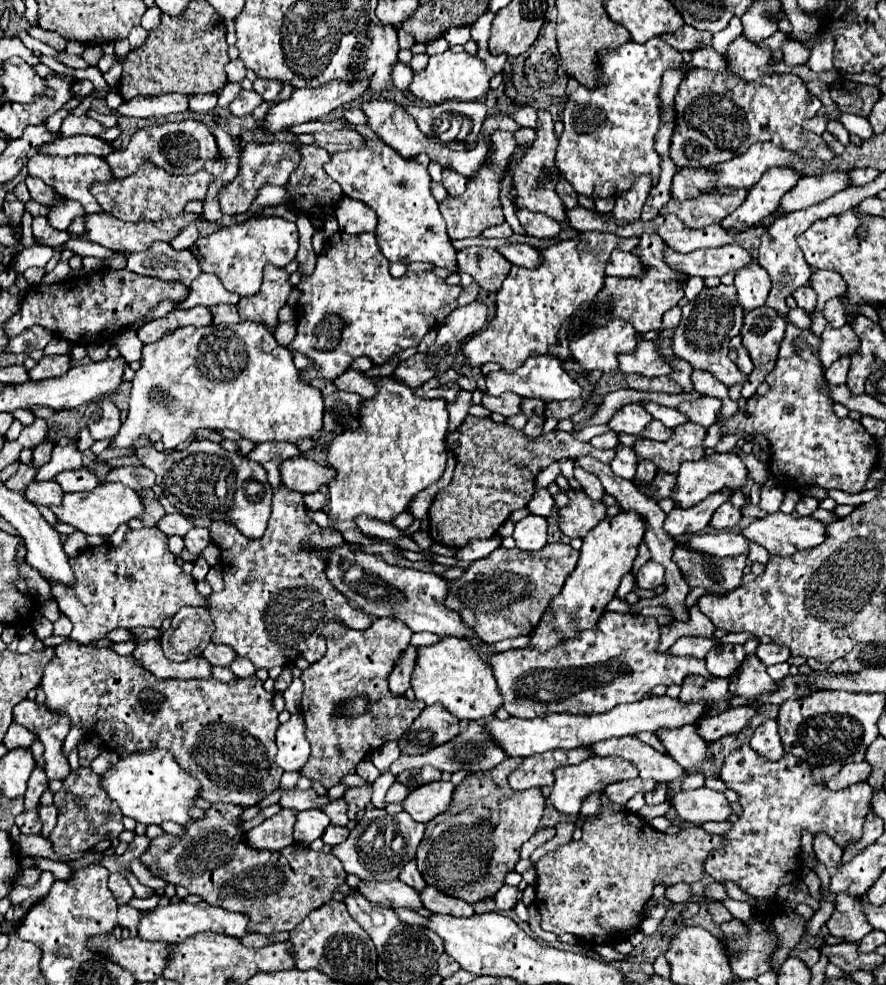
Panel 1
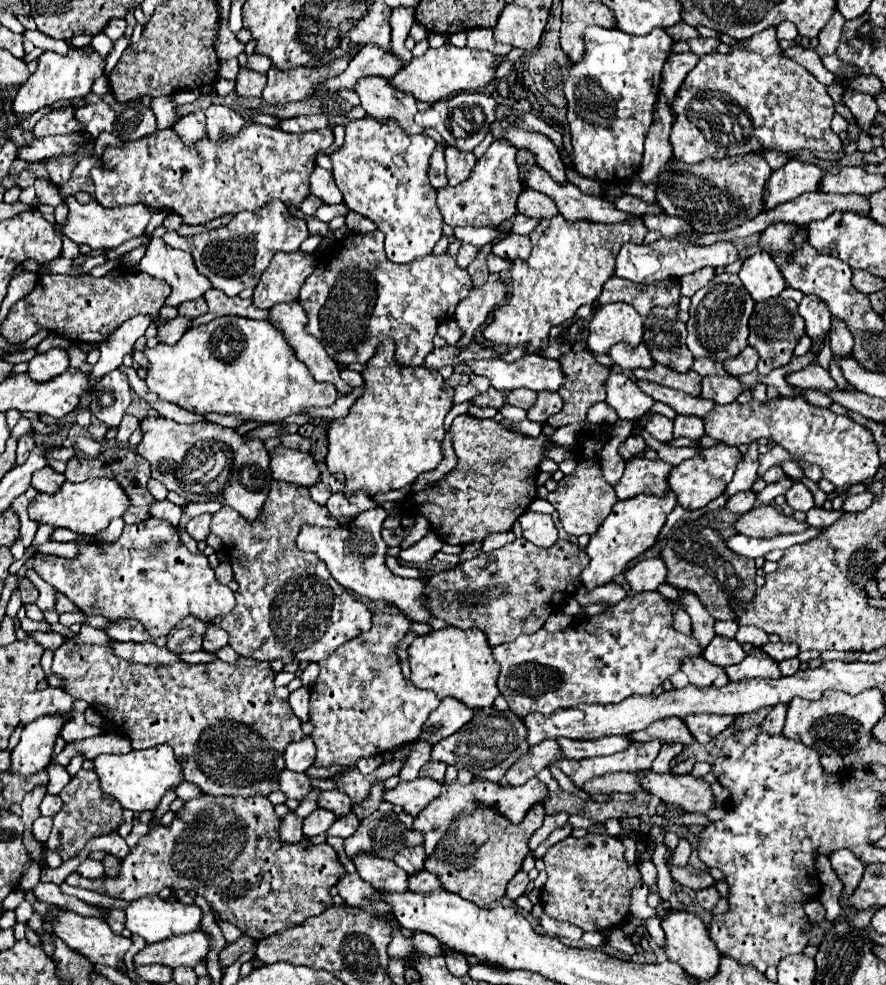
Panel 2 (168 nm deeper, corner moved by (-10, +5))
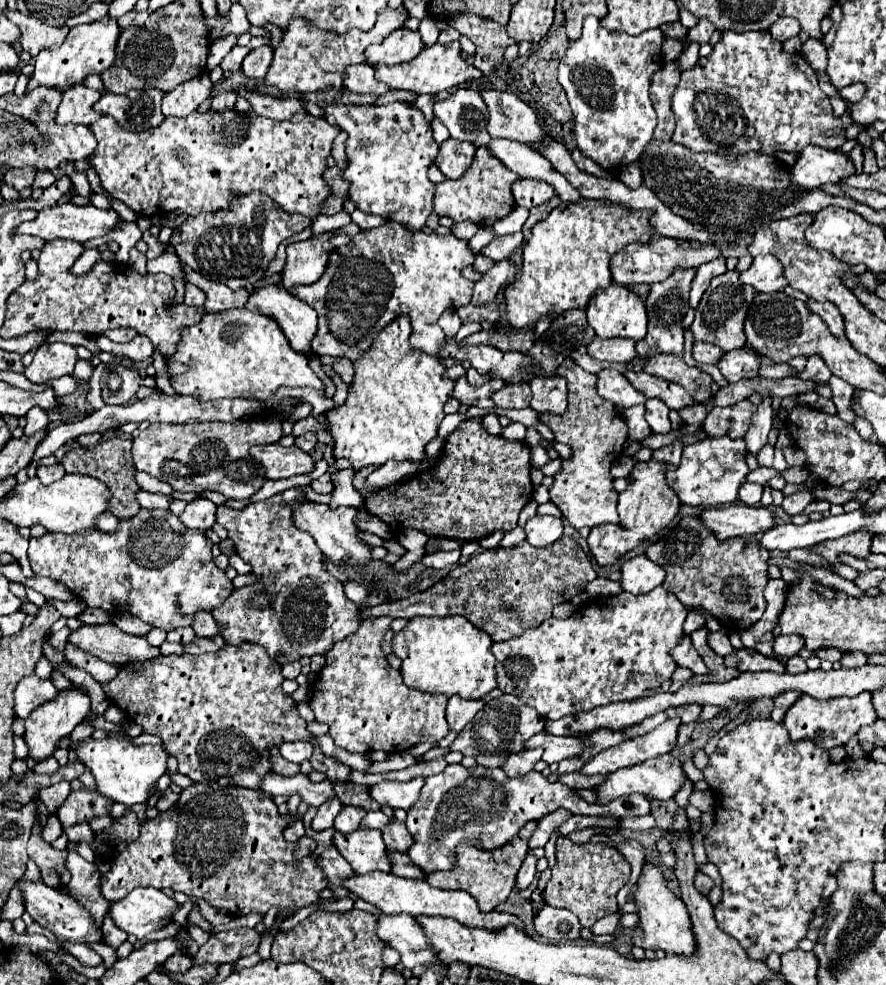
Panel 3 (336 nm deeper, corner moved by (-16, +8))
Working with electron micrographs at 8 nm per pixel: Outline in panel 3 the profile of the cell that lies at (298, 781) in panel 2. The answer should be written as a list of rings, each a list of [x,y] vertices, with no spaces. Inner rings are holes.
[[[272,749],[272,763],[274,763],[272,771],[274,771],[274,773],[278,773],[278,775],[286,775],[286,777],[290,777],[290,775],[300,773],[300,765],[288,763],[284,757],[280,757],[278,749]]]

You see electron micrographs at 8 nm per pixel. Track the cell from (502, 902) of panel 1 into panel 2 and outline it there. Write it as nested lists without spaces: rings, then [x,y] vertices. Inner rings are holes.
[[[518,872],[512,880],[510,880],[510,884],[508,884],[508,890],[506,890],[506,896],[510,898],[510,900],[516,900],[518,896],[522,896],[524,892],[526,892],[526,886],[528,886],[528,874],[526,872]]]

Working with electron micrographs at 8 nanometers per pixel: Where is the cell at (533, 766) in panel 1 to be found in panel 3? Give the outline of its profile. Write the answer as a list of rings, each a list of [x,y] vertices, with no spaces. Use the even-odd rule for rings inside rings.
[[[524,749],[520,753],[512,753],[508,755],[502,769],[508,777],[522,777],[534,769],[534,765],[542,759],[542,753],[544,749]]]

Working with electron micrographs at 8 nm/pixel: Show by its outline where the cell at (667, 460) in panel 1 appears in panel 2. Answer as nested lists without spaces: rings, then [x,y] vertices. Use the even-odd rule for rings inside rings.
[[[676,416],[676,430],[682,430],[682,436],[690,440],[700,440],[704,436],[704,422],[698,416]]]

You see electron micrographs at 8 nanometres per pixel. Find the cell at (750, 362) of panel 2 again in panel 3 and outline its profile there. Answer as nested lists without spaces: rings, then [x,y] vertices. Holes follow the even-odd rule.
[[[734,349],[728,351],[720,363],[718,369],[722,371],[722,375],[726,377],[726,381],[736,383],[744,377],[756,377],[758,369],[760,369],[760,357],[756,355],[754,349]]]

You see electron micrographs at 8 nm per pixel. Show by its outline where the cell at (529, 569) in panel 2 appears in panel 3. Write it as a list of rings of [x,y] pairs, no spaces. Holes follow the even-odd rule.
[[[560,537],[560,541],[544,549],[532,547],[528,541],[522,541],[512,549],[494,547],[472,555],[468,563],[456,565],[442,581],[426,591],[412,593],[406,599],[396,599],[362,609],[362,619],[380,615],[388,615],[392,619],[412,619],[418,615],[462,615],[474,627],[486,631],[494,641],[506,641],[550,619],[552,607],[582,593],[586,585],[596,577],[598,573],[594,571],[588,555],[572,537]]]

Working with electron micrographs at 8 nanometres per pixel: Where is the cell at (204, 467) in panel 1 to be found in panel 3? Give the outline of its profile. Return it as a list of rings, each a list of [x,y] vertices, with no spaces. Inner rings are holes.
[[[268,417],[268,419],[256,419],[256,421],[188,421],[188,423],[152,423],[148,429],[144,429],[136,439],[132,447],[134,465],[138,471],[144,471],[160,481],[170,483],[180,493],[200,493],[200,491],[218,491],[228,499],[248,501],[266,481],[264,467],[252,459],[248,449],[252,445],[264,445],[264,443],[276,443],[282,437],[282,425],[280,419]]]

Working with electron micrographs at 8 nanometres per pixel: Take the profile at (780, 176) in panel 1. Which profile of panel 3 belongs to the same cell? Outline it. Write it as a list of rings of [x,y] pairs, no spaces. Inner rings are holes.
[[[806,147],[796,165],[790,169],[790,181],[802,189],[818,189],[826,183],[840,183],[844,177],[854,175],[854,165],[846,153],[830,151],[824,147]]]

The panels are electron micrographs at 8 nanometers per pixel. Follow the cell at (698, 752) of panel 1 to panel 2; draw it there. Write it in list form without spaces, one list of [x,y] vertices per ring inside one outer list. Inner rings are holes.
[[[666,718],[666,720],[658,720],[654,724],[650,724],[650,728],[644,728],[642,732],[634,732],[634,736],[630,736],[630,740],[634,742],[646,742],[658,738],[662,742],[682,742],[684,746],[688,746],[694,738],[688,732],[686,724],[682,724],[680,718]]]

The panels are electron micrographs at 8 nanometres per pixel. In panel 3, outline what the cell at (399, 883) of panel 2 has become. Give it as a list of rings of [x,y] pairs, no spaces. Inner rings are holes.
[[[356,829],[352,833],[334,833],[334,843],[340,855],[352,865],[358,875],[370,871],[392,871],[382,833],[368,833],[368,829]]]

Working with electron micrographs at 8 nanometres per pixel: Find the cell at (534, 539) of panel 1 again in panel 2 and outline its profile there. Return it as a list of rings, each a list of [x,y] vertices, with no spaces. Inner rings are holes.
[[[528,510],[520,516],[520,524],[522,524],[524,538],[536,546],[550,548],[558,540],[558,530],[548,514],[538,514]]]

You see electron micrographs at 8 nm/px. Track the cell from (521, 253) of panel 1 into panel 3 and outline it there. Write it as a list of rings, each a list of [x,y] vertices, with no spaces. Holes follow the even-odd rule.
[[[518,231],[518,233],[494,237],[494,239],[482,249],[482,255],[492,257],[494,261],[502,261],[502,259],[508,259],[508,257],[510,257],[518,247],[522,247],[522,245],[524,245],[524,233]]]

